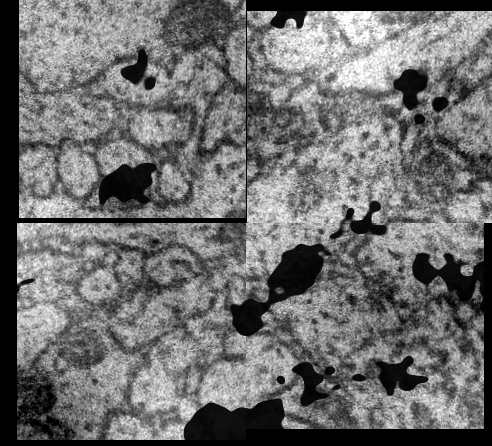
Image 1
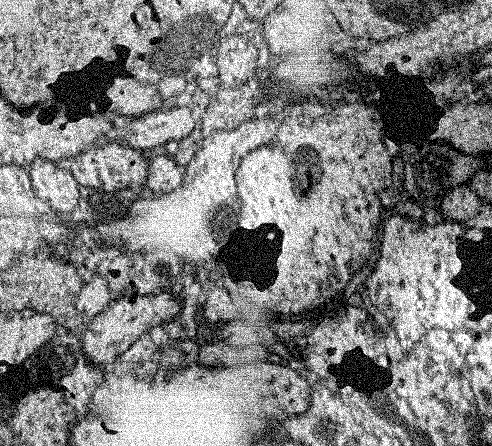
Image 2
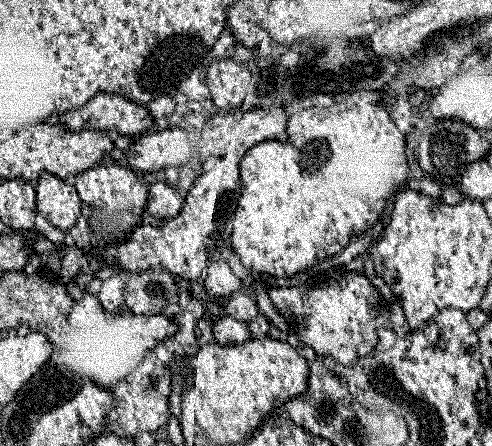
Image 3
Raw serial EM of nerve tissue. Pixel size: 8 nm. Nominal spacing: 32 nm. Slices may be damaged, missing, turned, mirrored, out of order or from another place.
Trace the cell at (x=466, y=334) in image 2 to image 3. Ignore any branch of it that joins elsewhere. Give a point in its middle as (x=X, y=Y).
(x=477, y=318)

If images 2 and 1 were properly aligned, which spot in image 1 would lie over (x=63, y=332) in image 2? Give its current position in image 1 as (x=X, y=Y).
(x=76, y=321)

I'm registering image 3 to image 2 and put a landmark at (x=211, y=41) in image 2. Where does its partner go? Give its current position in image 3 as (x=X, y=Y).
(x=200, y=61)

